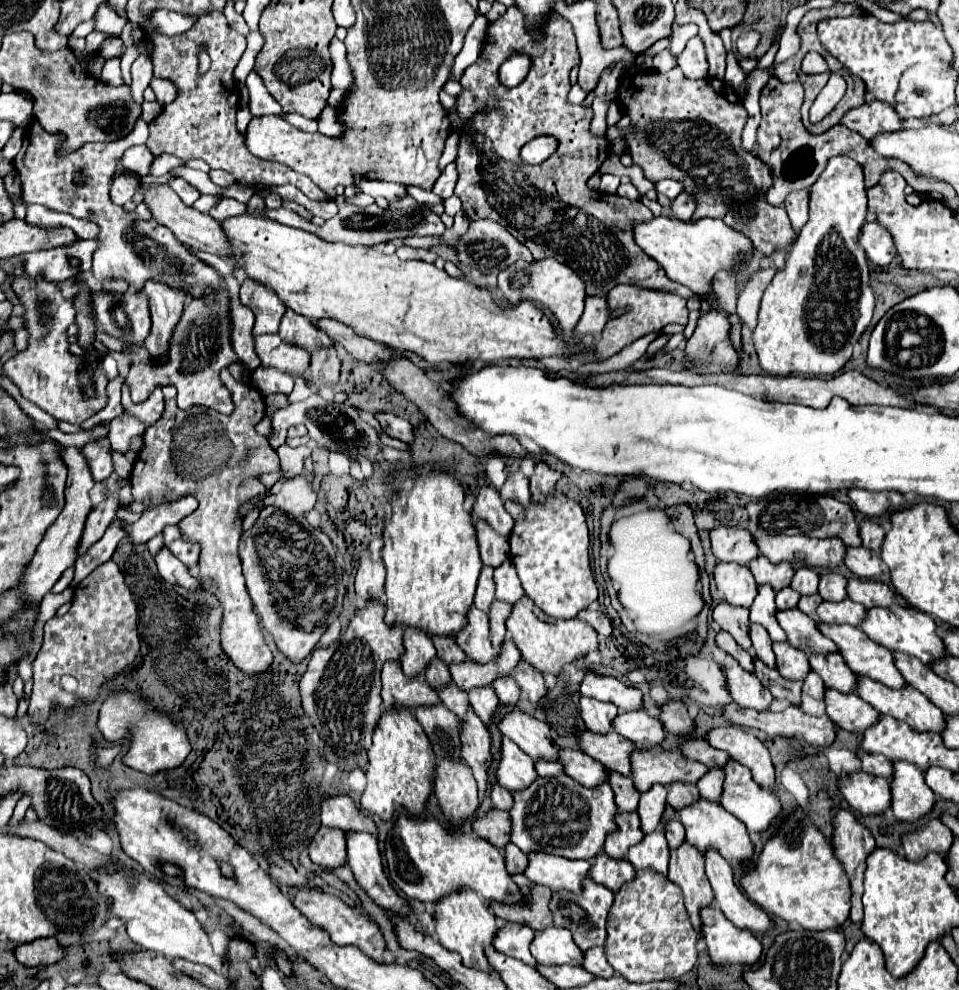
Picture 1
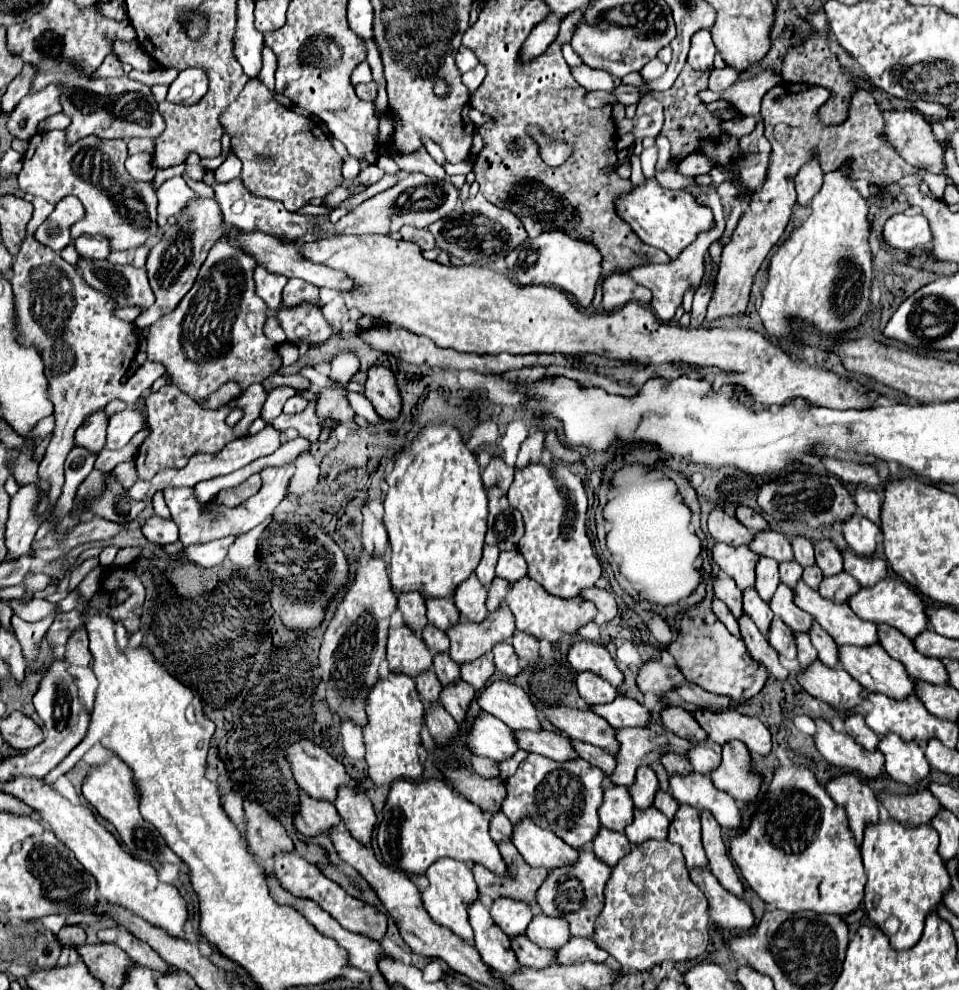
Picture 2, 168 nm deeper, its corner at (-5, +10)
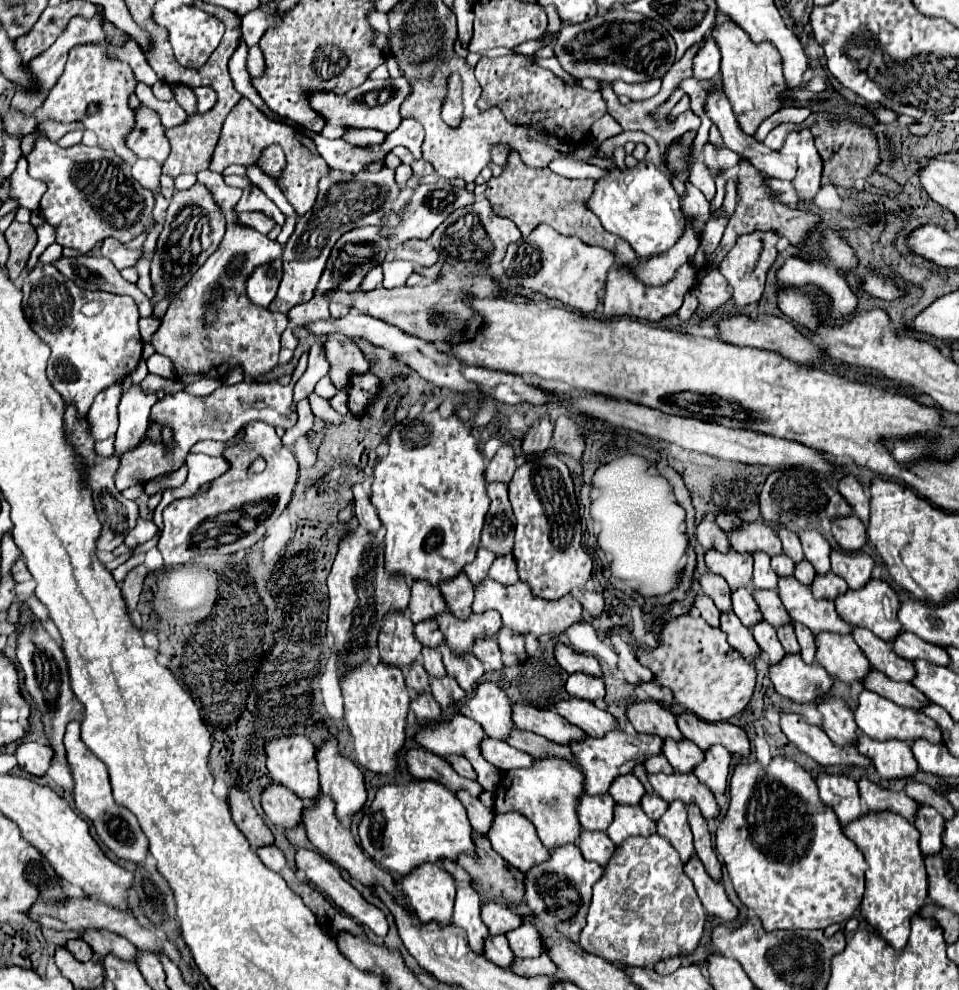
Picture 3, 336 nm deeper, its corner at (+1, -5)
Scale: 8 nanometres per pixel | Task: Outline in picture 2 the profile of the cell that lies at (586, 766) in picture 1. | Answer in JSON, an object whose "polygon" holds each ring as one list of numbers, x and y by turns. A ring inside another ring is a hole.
{"polygon":[[514,731,516,743,520,745,520,749,528,751,528,753,538,753,544,755,548,759,556,759,556,761,566,761,576,757,572,753,572,745,568,741,568,737,562,737,558,733,550,733,550,731]]}

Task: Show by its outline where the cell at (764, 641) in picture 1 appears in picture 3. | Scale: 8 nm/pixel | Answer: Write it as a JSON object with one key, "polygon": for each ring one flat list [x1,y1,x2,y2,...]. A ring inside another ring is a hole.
{"polygon":[[738,588,736,592,732,592,732,608,734,608,734,614,740,618,740,622,746,628,752,628,754,624,762,622,758,604,748,588]]}

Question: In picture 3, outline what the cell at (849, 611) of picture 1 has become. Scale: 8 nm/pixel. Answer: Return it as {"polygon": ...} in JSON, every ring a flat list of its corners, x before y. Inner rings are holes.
{"polygon":[[828,572,824,576,816,576,810,590,814,592,814,598,834,600,834,598,842,596,842,592,848,590,848,584,840,576,836,576,834,572]]}

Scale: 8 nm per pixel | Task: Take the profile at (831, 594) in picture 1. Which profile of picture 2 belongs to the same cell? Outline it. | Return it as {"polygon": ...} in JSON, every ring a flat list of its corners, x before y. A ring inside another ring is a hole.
{"polygon":[[830,539,814,541,814,551,816,551,816,563,826,577,832,577,842,571,842,553]]}

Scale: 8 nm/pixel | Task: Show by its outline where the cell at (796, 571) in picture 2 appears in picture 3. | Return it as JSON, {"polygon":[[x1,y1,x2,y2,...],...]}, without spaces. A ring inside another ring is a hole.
{"polygon":[[786,554,774,556,772,558,772,568,778,576,794,576,794,562]]}

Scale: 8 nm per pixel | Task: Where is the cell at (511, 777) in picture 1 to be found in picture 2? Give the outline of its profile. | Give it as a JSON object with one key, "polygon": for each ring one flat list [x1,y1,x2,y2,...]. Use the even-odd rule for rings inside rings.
{"polygon":[[480,711,474,719,464,739,464,747,470,749,474,755,492,757,496,763,512,757,518,751,514,731,486,711]]}

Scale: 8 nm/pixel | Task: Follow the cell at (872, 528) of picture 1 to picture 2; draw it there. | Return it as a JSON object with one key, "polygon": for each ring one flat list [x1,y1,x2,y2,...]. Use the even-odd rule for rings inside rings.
{"polygon":[[858,487,854,497,856,497,856,505,858,505,860,513,864,517,868,517,872,523,880,525,880,505,882,505,882,501,880,501,878,493,874,489,868,489,868,487]]}

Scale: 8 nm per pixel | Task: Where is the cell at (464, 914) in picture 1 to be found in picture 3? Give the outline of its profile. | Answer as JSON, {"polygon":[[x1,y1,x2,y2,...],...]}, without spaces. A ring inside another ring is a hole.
{"polygon":[[422,864,402,882,402,892,422,924,452,924,456,880,440,864]]}

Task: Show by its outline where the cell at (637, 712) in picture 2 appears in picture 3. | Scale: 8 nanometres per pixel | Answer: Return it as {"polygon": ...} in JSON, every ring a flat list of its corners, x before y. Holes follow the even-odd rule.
{"polygon":[[570,698,564,702,556,702,556,710,570,724,582,728,588,736,594,736,594,738,602,738,606,732,612,732,618,728,616,718,608,710,602,710,596,704,586,700]]}

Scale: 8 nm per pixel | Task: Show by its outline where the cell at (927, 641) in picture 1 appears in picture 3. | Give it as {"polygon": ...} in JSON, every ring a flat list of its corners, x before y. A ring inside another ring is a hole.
{"polygon":[[872,578,862,590,848,590,846,594,838,596,834,602,836,602,836,612,844,622,848,622,850,626,868,628,884,642,894,642,902,634,902,624,898,624,898,616,896,616,900,608,900,598,894,592,894,588,884,580]]}

